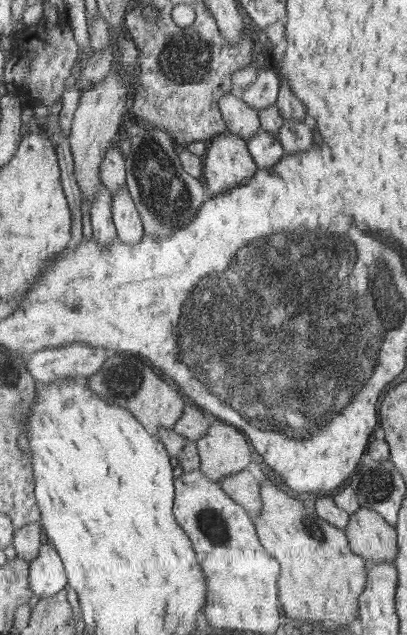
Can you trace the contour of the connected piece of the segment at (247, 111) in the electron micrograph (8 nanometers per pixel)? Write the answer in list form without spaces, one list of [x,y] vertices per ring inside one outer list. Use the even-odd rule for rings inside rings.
[[[231,93],[219,103],[219,110],[228,127],[227,132],[240,134],[246,141],[260,132],[260,110],[250,107],[242,97]]]

